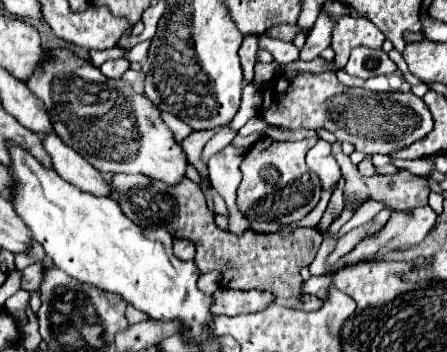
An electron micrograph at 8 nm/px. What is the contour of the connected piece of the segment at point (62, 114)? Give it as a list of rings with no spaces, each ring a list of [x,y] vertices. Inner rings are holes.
[[[57,49],[47,53],[41,69],[37,69],[27,81],[27,87],[45,103],[53,129],[63,143],[81,153],[101,173],[141,173],[167,185],[175,185],[185,177],[187,155],[183,153],[181,143],[175,141],[171,129],[163,123],[163,119],[159,119],[159,109],[145,95],[137,93],[127,81],[107,79],[97,67],[75,57],[69,49]]]

